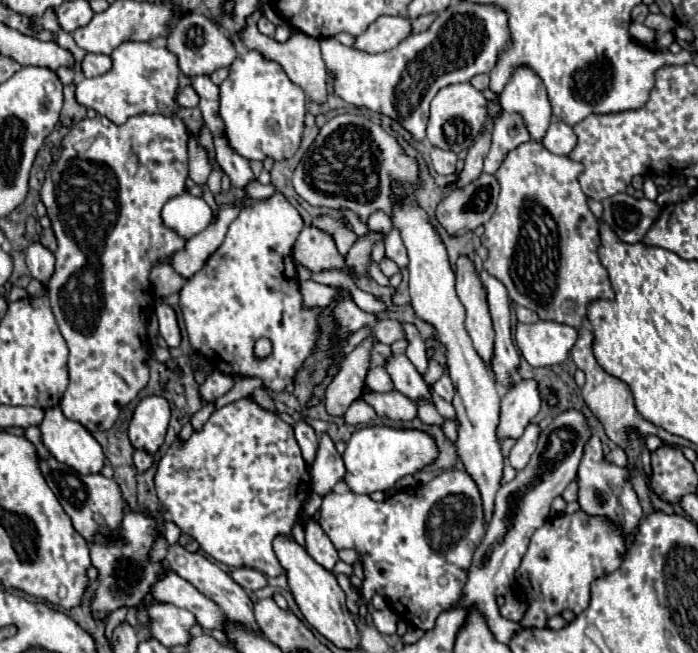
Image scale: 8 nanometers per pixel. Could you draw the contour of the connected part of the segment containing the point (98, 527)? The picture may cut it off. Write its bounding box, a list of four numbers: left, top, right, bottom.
[40,456,126,544]

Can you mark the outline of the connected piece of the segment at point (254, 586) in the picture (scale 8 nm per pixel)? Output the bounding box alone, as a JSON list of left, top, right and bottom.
[232,568,268,590]

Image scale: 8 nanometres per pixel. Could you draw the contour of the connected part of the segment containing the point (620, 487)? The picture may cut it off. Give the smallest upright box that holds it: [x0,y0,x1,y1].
[578,436,642,534]

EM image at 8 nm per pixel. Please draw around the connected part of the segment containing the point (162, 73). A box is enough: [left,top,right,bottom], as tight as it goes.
[76,42,178,124]

